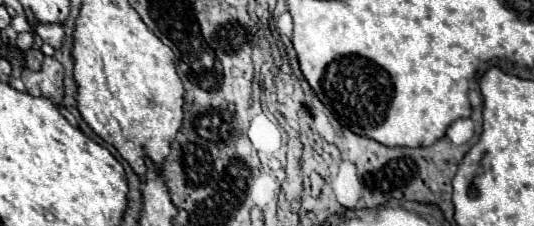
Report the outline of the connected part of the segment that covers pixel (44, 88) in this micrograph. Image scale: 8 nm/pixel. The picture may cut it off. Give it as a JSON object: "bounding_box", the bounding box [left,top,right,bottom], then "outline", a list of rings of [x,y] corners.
{"bounding_box":[21,56,63,104],"outline":[[[45,56],[41,70],[23,70],[21,80],[29,94],[45,96],[53,104],[61,104],[63,98],[63,66],[53,58]]]}

